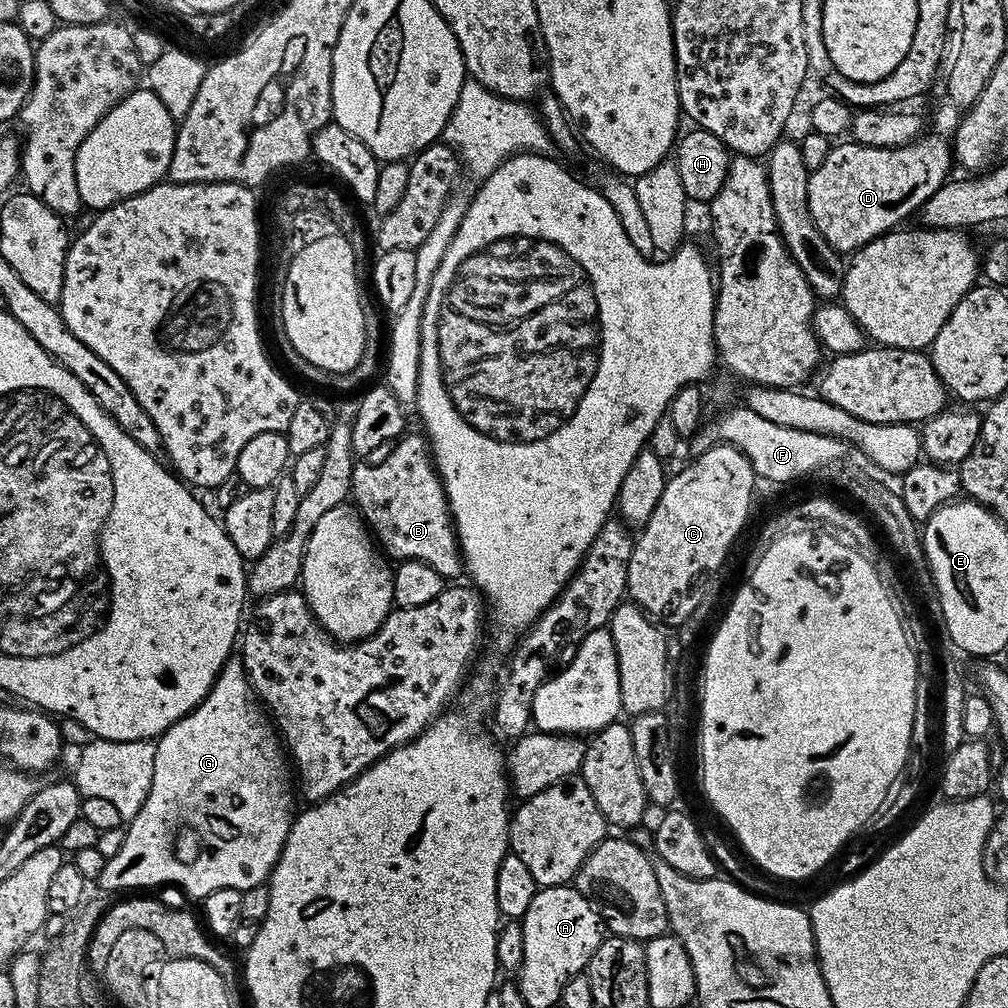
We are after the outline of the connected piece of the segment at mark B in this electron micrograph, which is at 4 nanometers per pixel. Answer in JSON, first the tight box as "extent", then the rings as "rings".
{"extent":[350,434,462,578],"rings":[[[408,434],[397,439],[384,460],[357,463],[352,470],[350,496],[377,545],[393,561],[426,562],[426,566],[438,570],[440,576],[451,578],[462,572],[460,546],[444,484],[430,467],[426,459],[426,440],[420,436]]]}

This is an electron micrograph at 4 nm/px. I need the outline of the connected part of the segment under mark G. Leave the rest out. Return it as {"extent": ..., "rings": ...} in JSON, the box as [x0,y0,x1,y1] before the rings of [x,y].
{"extent":[98,658,294,898],"rings":[[[239,658],[228,659],[222,666],[222,670],[216,675],[216,681],[212,683],[212,688],[206,694],[204,701],[193,712],[186,714],[178,722],[174,722],[174,726],[165,730],[155,743],[153,781],[150,782],[149,793],[146,794],[145,802],[138,810],[137,816],[127,821],[124,828],[122,850],[118,850],[118,854],[114,854],[114,858],[104,861],[104,869],[98,881],[99,887],[104,887],[103,891],[111,894],[110,892],[120,892],[123,888],[152,890],[148,888],[154,887],[155,884],[177,884],[178,887],[185,888],[190,895],[203,898],[209,896],[214,890],[233,888],[242,893],[250,886],[265,883],[271,876],[272,867],[278,862],[288,832],[292,829],[294,819],[292,788],[294,792],[294,780],[290,775],[290,760],[286,755],[281,737],[278,735],[278,729],[270,719],[264,705],[260,703],[260,697],[252,688],[244,669],[243,660]]]}

